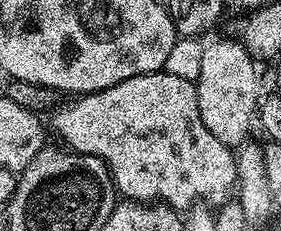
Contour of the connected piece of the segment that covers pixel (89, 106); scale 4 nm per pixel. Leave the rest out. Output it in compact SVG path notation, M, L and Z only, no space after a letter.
M164 70L162 72L150 72L149 74L141 74L133 78L125 78L125 82L121 82L117 86L109 86L100 92L88 92L80 95L78 98L71 98L68 104L60 103L58 107L50 113L51 124L55 127L55 132L60 136L62 143L66 145L70 151L84 152L85 154L93 154L97 158L101 158L109 166L111 177L115 183L116 193L124 201L127 202L158 202L168 208L174 210L190 210L200 202L207 206L218 206L226 204L232 199L233 193L237 188L237 170L235 169L236 153L230 147L222 144L217 138L209 132L204 122L201 122L201 116L198 113L198 98L196 94L196 85L186 80L183 76L178 76L172 70Z

